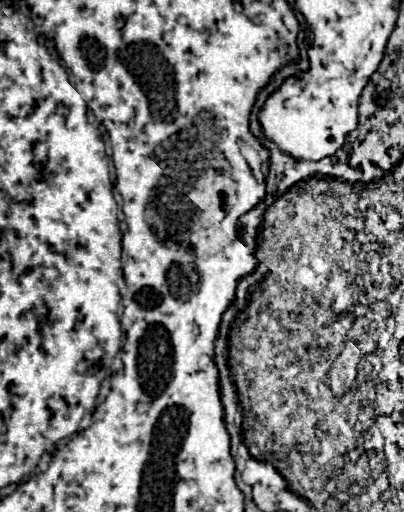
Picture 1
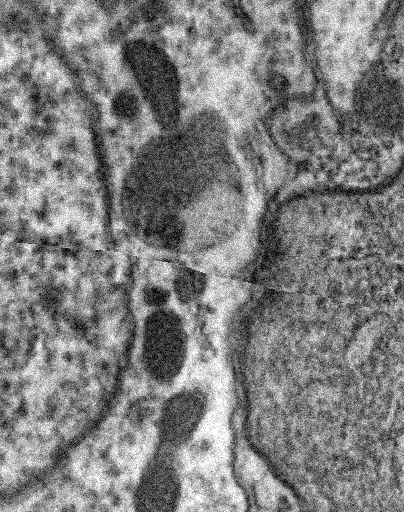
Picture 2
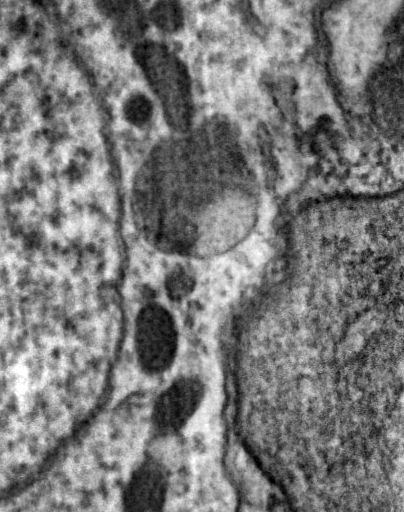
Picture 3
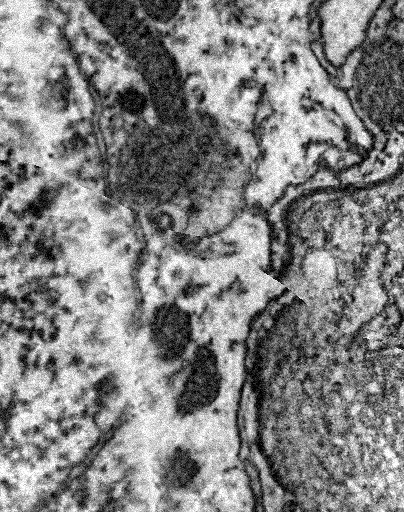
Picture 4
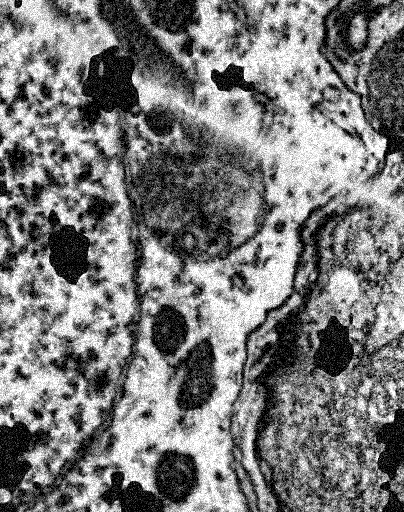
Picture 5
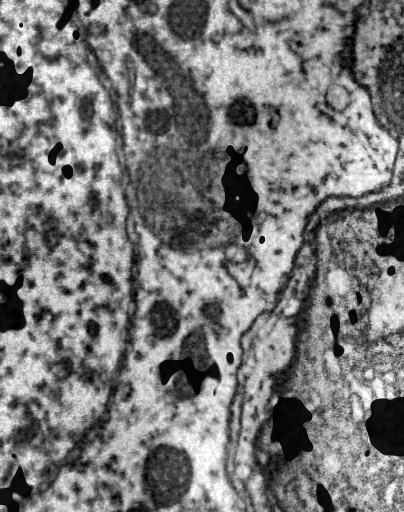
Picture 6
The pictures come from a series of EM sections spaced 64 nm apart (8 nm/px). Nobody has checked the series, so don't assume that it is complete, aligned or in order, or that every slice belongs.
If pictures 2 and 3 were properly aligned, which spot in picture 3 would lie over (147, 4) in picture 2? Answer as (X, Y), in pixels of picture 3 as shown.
(157, 7)

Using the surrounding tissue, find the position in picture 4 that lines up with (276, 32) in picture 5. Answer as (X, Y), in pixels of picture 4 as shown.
(268, 24)

